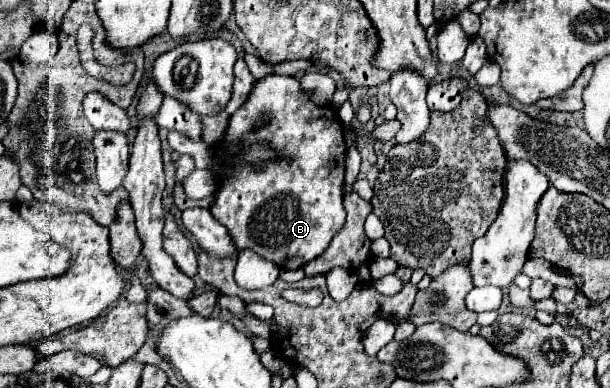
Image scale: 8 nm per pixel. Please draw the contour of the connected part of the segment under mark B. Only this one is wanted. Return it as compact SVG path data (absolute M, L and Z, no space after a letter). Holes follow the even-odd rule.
M277 73L265 75L255 81L247 101L229 117L223 139L213 145L213 171L219 177L219 185L209 211L229 229L239 249L253 249L281 269L299 269L319 257L345 223L345 155L345 131L337 111L331 105L313 103L313 91L305 91L295 77ZM253 145L265 145L275 157L261 161L259 165L237 163L235 157L243 157Z

